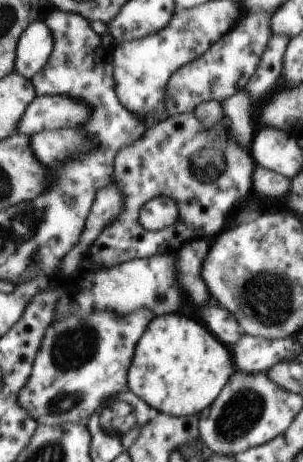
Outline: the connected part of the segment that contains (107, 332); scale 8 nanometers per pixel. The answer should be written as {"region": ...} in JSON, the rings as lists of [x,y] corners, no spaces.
{"region":[[[110,309],[94,311],[88,318],[68,315],[61,321],[49,324],[40,348],[36,353],[30,378],[19,392],[18,400],[21,407],[39,424],[56,426],[62,423],[86,425],[89,418],[103,407],[120,399],[127,389],[127,372],[131,365],[135,346],[146,330],[154,312],[146,309],[126,315],[115,315]]]}

